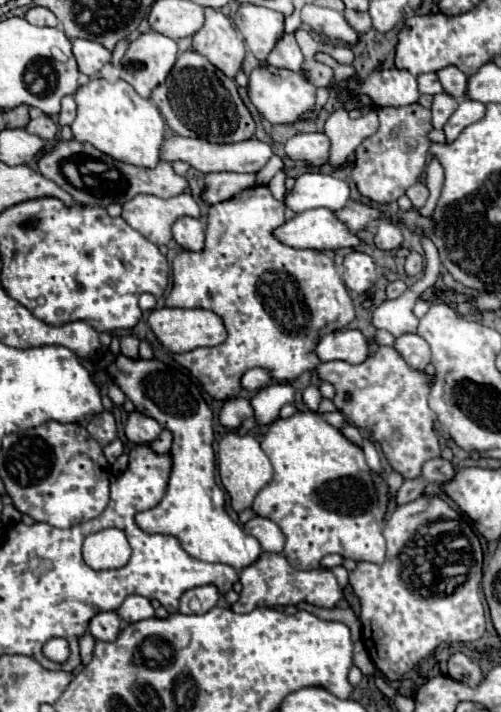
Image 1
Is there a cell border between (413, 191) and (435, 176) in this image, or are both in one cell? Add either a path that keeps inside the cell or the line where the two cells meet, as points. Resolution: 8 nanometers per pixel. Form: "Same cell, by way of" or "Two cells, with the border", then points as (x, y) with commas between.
Two cells, with the border (419, 211), (424, 207), (424, 204), (427, 202), (429, 196), (428, 187), (425, 185), (423, 180)

